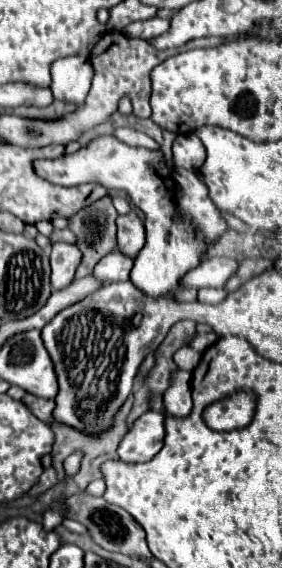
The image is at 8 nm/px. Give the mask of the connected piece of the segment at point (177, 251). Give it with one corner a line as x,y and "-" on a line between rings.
100,135
88,145
82,145
76,153
66,153
58,159
36,159
32,167
42,179
54,185
70,187
82,183
102,183
108,191
126,191
132,197
134,205
146,215
146,245
134,259
130,281
144,295
154,299
168,295
180,283
182,275
202,261
204,245
194,237
192,227
188,223
174,223
174,179
172,169
166,165
160,151
126,145
114,135

